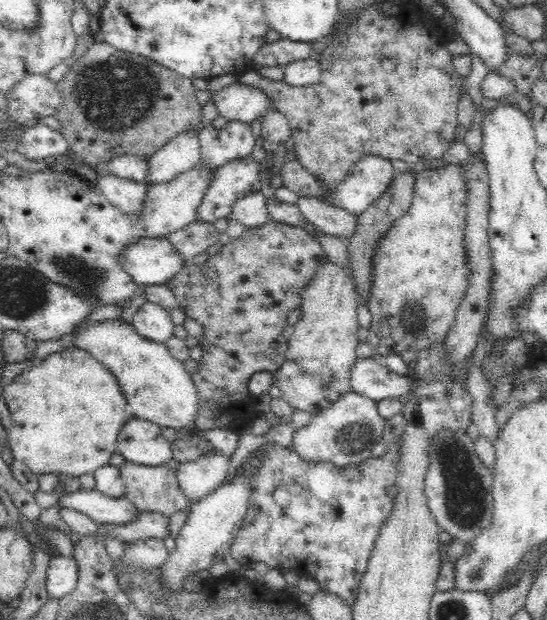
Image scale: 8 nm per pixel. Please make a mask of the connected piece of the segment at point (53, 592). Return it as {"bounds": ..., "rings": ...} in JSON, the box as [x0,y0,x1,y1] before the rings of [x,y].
{"bounds":[46,555,78,598],"rings":[[[53,555],[46,572],[46,589],[51,598],[63,598],[77,584],[78,568],[71,556]]]}

